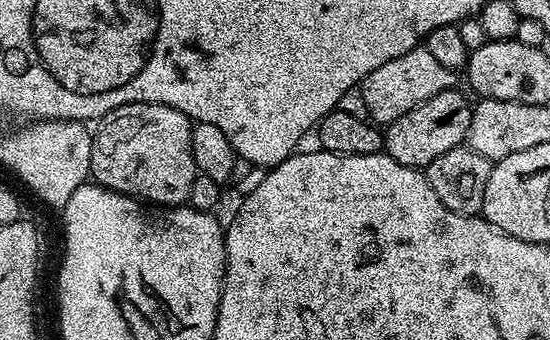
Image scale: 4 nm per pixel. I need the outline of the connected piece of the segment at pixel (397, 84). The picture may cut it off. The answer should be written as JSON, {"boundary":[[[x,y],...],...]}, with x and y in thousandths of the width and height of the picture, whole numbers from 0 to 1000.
{"boundary":[[[769,132],[745,144],[745,156],[731,156],[731,168],[702,179],[702,191],[680,203],[680,215],[673,215],[655,241],[667,347],[684,368],[713,362],[731,344],[731,332],[760,321],[767,297],[782,297],[782,285],[796,285],[796,274],[824,265],[822,232],[825,212],[798,185]]]}

